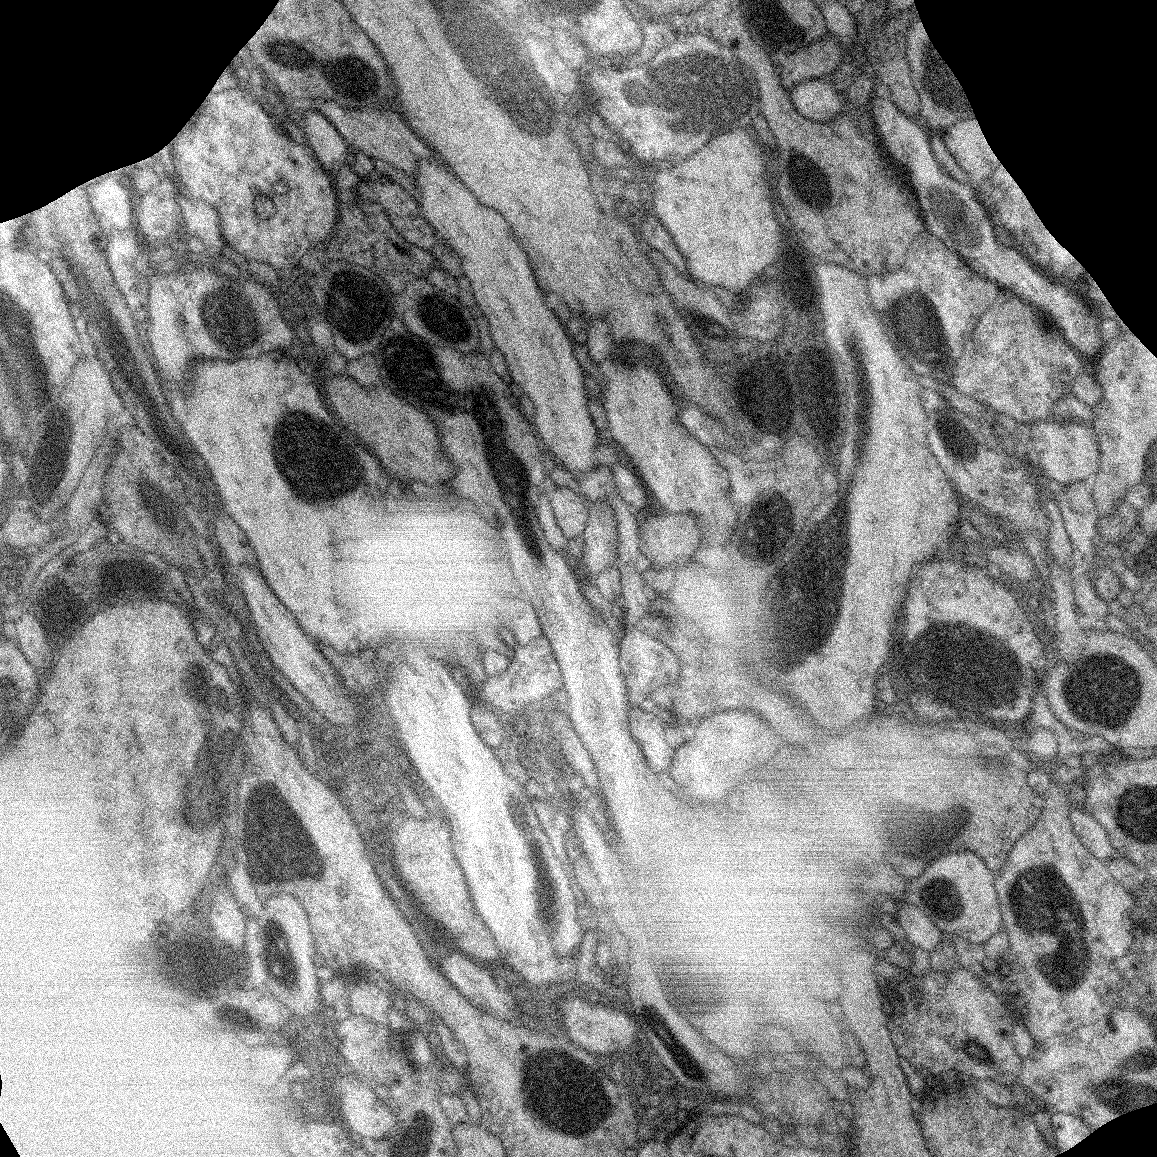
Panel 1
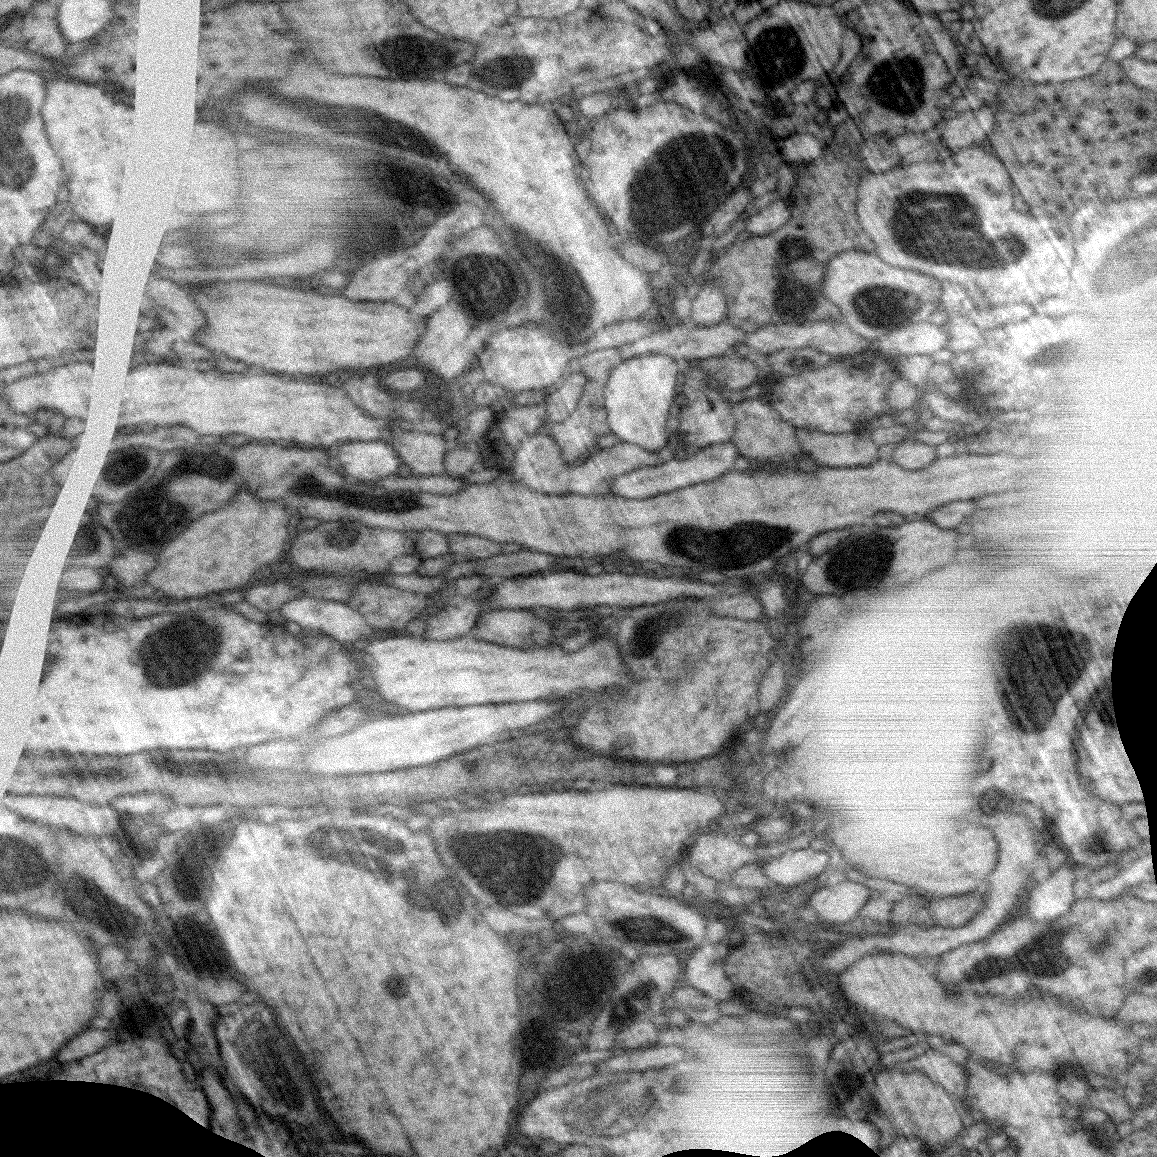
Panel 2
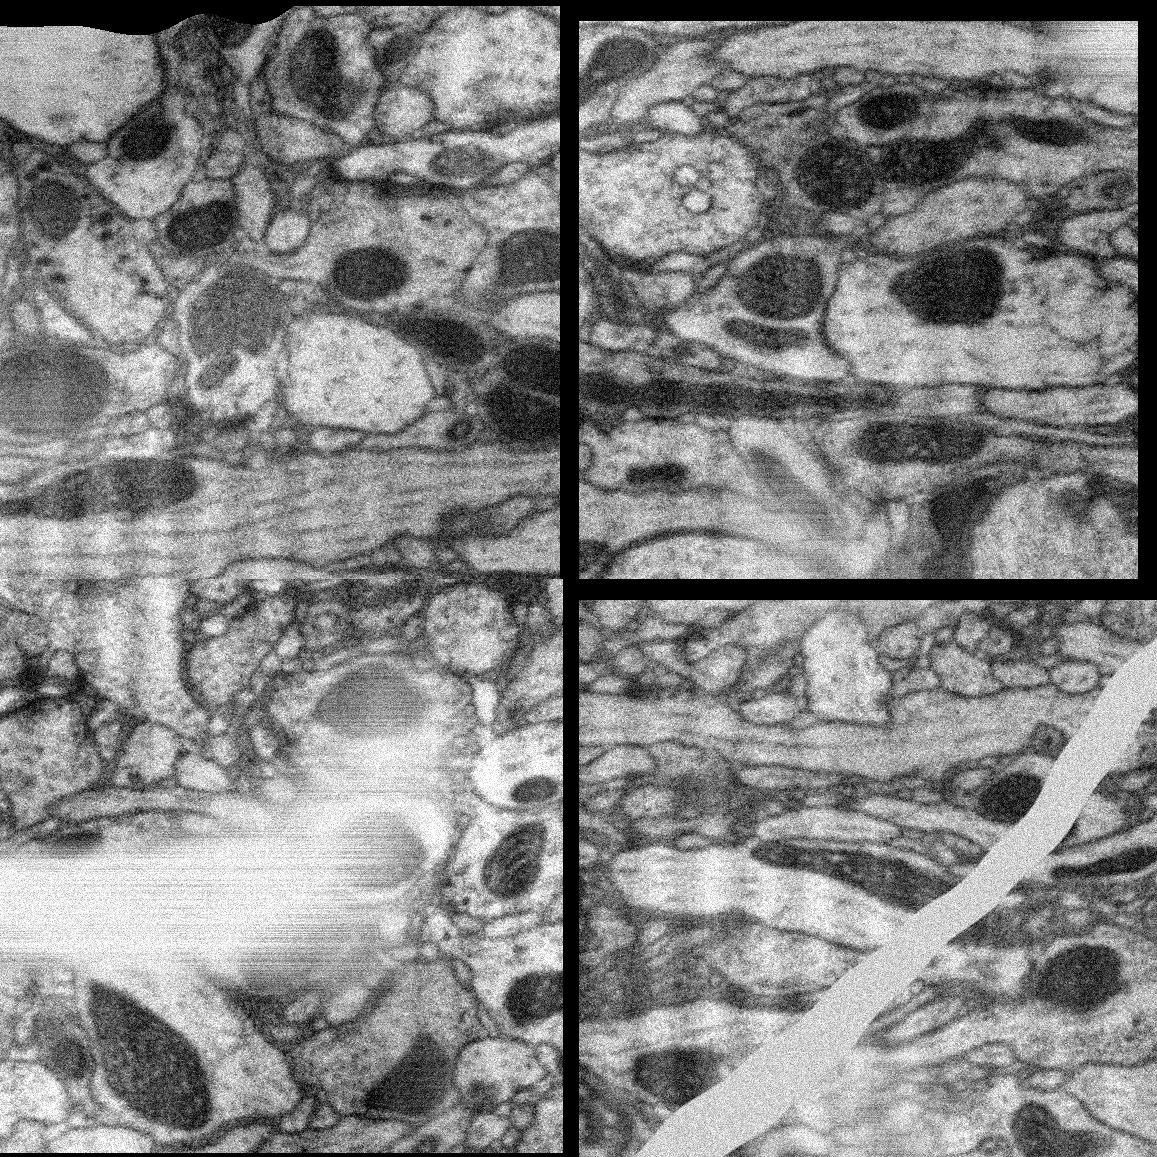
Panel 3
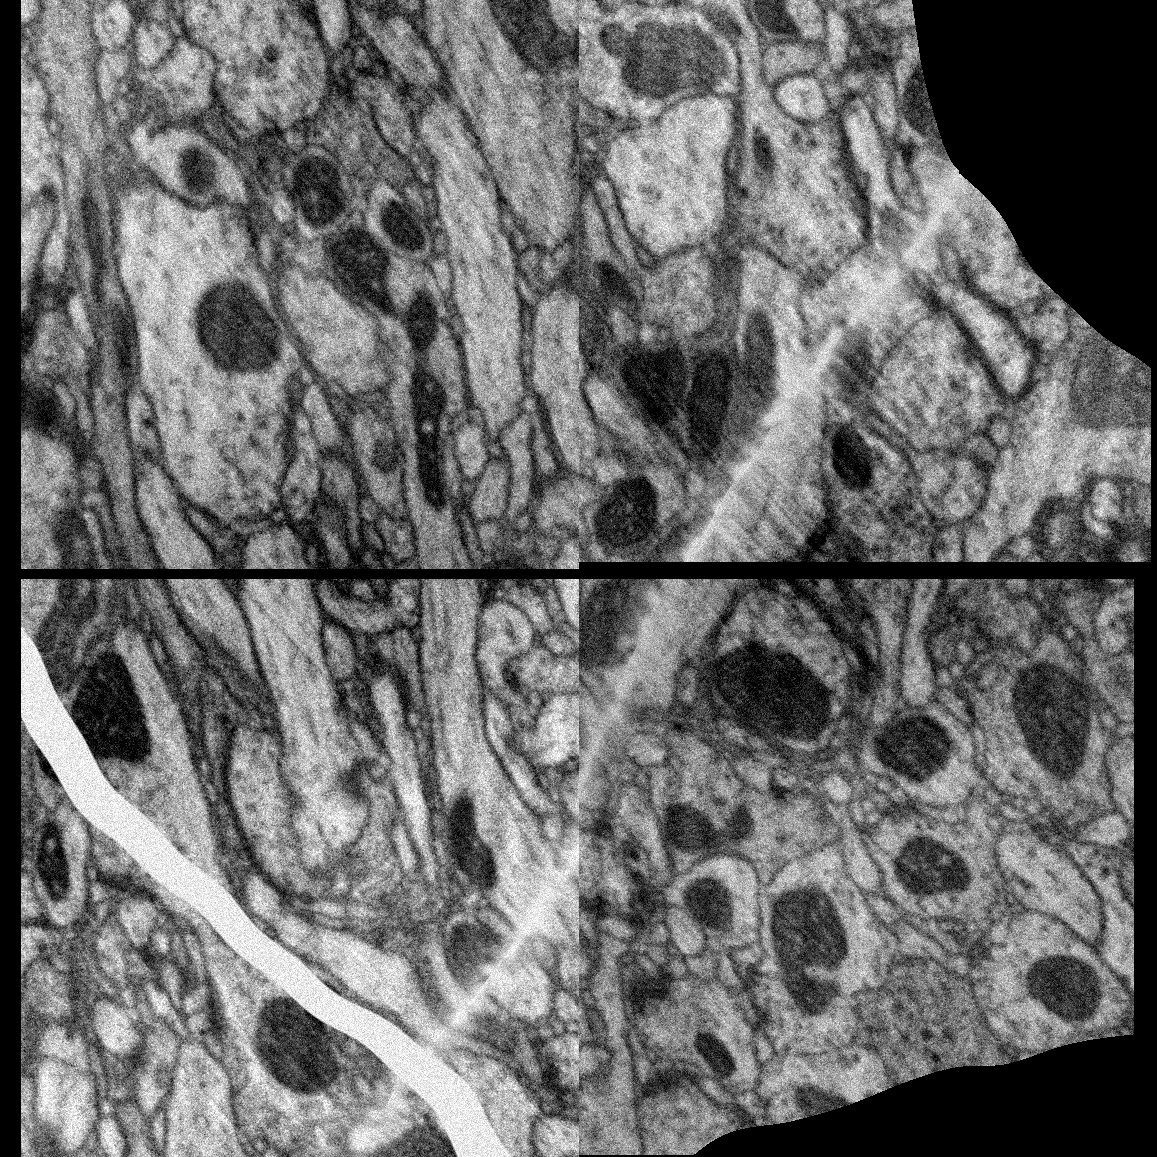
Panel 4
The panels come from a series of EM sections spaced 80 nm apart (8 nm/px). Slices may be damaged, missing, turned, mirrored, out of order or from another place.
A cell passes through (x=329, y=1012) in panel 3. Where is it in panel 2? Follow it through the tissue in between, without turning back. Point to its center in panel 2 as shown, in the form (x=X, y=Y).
(x=777, y=215)

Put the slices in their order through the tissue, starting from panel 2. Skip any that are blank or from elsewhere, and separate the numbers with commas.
2, 4, 1, 3

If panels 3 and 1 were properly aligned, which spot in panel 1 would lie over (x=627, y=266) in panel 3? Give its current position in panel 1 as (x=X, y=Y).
(x=172, y=181)

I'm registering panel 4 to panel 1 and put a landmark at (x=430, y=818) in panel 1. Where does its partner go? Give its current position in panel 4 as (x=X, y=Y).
(x=261, y=724)

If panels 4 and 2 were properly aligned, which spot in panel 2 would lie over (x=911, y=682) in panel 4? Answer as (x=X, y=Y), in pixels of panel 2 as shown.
(x=710, y=47)

